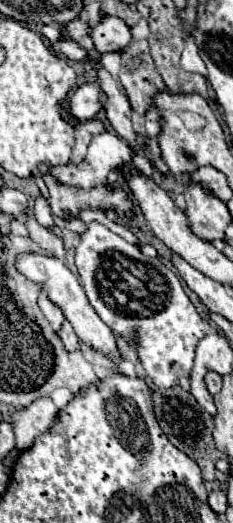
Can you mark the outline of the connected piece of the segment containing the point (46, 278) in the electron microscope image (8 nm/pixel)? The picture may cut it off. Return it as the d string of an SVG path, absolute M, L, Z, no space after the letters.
M20 254L18 260L16 260L16 268L32 282L40 284L42 290L46 290L48 298L62 308L66 320L72 322L78 338L88 344L90 348L94 348L96 352L108 356L114 364L120 364L122 362L122 354L118 350L118 344L116 344L116 334L110 330L110 326L106 326L102 322L102 318L96 314L96 310L90 306L88 298L86 298L86 292L82 288L82 284L78 282L78 278L64 266L62 260L58 258L48 258L48 256L40 256L40 254Z

